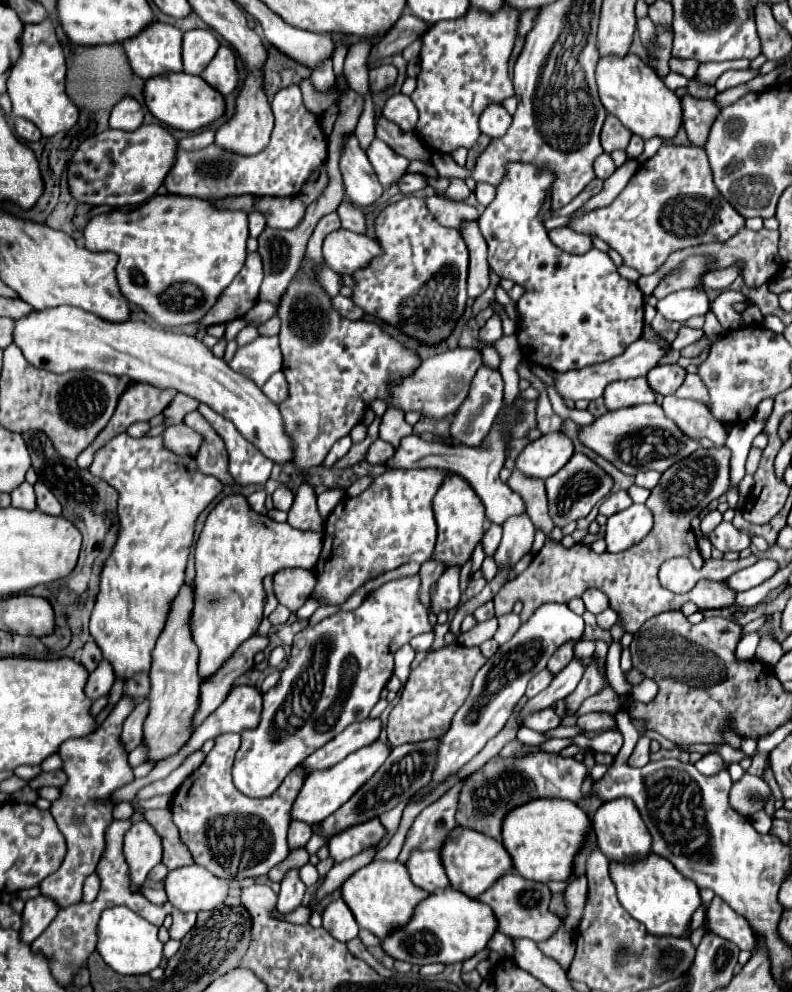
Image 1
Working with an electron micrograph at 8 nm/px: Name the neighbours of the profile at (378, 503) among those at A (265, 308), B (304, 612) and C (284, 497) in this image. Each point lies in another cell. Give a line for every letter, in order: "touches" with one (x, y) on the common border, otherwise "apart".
A: apart
B: touches (317, 598)
C: apart

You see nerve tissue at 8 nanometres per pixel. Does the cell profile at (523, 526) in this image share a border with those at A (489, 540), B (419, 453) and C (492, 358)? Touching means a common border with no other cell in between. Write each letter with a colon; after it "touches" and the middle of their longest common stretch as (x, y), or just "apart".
A: touches (499, 541)
B: touches (514, 516)
C: apart

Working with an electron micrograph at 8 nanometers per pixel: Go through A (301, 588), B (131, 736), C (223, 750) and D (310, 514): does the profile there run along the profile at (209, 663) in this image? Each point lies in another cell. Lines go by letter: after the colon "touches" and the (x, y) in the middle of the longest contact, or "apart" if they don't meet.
A: touches (294, 568)
B: apart
C: apart
D: touches (300, 529)

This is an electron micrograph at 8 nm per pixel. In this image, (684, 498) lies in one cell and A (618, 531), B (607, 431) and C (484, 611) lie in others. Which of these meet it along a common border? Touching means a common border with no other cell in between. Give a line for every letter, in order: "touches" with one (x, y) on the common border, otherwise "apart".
A: touches (642, 538)
B: touches (681, 460)
C: touches (494, 608)

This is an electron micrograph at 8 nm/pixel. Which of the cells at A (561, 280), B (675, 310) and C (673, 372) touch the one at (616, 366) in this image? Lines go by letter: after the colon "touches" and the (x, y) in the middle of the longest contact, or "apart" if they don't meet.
A: touches (600, 362)
B: apart
C: touches (651, 369)

